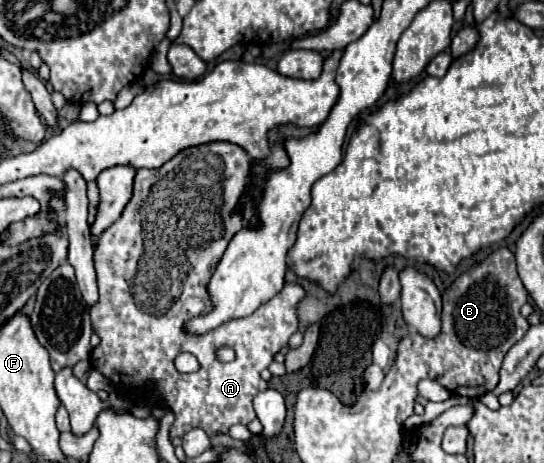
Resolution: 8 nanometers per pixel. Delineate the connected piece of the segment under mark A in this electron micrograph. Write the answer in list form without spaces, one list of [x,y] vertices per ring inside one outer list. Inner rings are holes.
[[[214,141],[214,143],[204,143],[204,145],[188,147],[188,149],[180,151],[178,155],[174,155],[170,161],[166,161],[160,169],[138,169],[136,179],[134,179],[134,195],[132,195],[128,207],[124,209],[122,217],[102,233],[102,237],[100,237],[98,245],[96,245],[96,251],[94,251],[94,263],[96,263],[96,273],[98,273],[100,299],[98,299],[96,307],[90,309],[90,315],[92,315],[92,327],[94,327],[94,331],[98,333],[98,337],[100,337],[102,341],[100,341],[100,345],[96,347],[96,351],[92,349],[90,363],[92,363],[92,367],[94,367],[96,371],[100,371],[100,373],[114,385],[114,389],[116,389],[122,397],[128,399],[128,397],[132,397],[136,391],[140,391],[140,393],[146,393],[146,395],[150,397],[150,401],[162,401],[162,403],[174,413],[174,417],[176,417],[174,423],[172,423],[172,427],[170,427],[170,437],[172,437],[172,439],[174,439],[174,437],[182,437],[184,433],[188,433],[188,431],[194,429],[194,427],[204,429],[208,435],[228,433],[228,429],[230,429],[232,425],[236,425],[236,423],[248,425],[252,419],[256,419],[256,413],[254,413],[254,407],[252,407],[252,399],[254,399],[256,393],[260,393],[260,391],[264,391],[264,389],[268,387],[266,381],[260,377],[260,371],[266,369],[266,367],[272,363],[274,353],[278,353],[282,347],[286,347],[290,335],[298,329],[296,305],[298,305],[298,301],[304,297],[304,289],[302,289],[298,283],[288,283],[288,285],[284,285],[284,289],[282,289],[274,299],[270,299],[268,303],[260,305],[252,315],[248,315],[248,317],[244,317],[244,319],[232,319],[232,321],[220,325],[218,329],[214,329],[214,331],[210,331],[208,335],[202,335],[202,337],[188,335],[188,333],[182,331],[182,323],[184,323],[186,319],[191,319],[204,313],[206,304],[203,301],[204,299],[208,299],[208,293],[206,293],[208,279],[212,277],[212,271],[216,269],[216,263],[218,263],[220,257],[224,255],[226,245],[230,243],[230,239],[232,239],[232,237],[242,229],[242,225],[244,225],[242,215],[234,213],[234,207],[236,207],[236,203],[238,203],[240,195],[244,193],[244,187],[246,187],[248,183],[250,183],[250,157],[248,157],[248,153],[246,153],[240,145],[226,143],[226,141]],[[220,173],[232,173],[234,183],[232,183],[232,181],[226,181],[226,177],[220,175]],[[222,345],[234,347],[234,351],[236,351],[236,361],[232,361],[232,363],[220,363],[220,361],[216,359],[214,353],[216,353],[216,349],[222,347]],[[182,351],[192,353],[192,355],[200,361],[200,371],[184,375],[184,373],[180,373],[180,371],[174,367],[174,357],[176,357],[178,353],[182,353]]]

